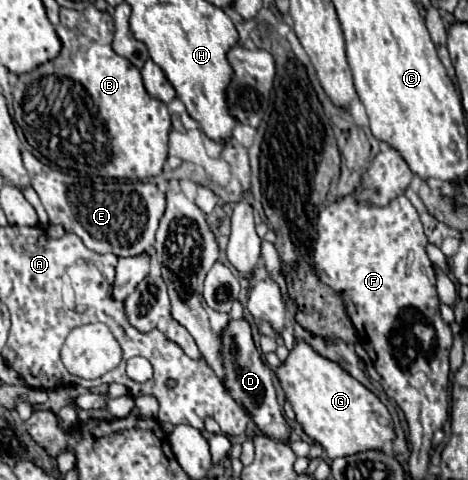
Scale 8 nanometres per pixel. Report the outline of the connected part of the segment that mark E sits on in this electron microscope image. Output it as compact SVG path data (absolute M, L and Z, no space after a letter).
M23 150L23 162L31 176L31 186L39 194L49 216L49 224L59 224L83 240L97 254L115 254L131 258L145 254L155 244L157 224L165 212L165 194L151 182L111 182L111 192L97 190L87 178L75 178L53 170L39 162L31 152Z

